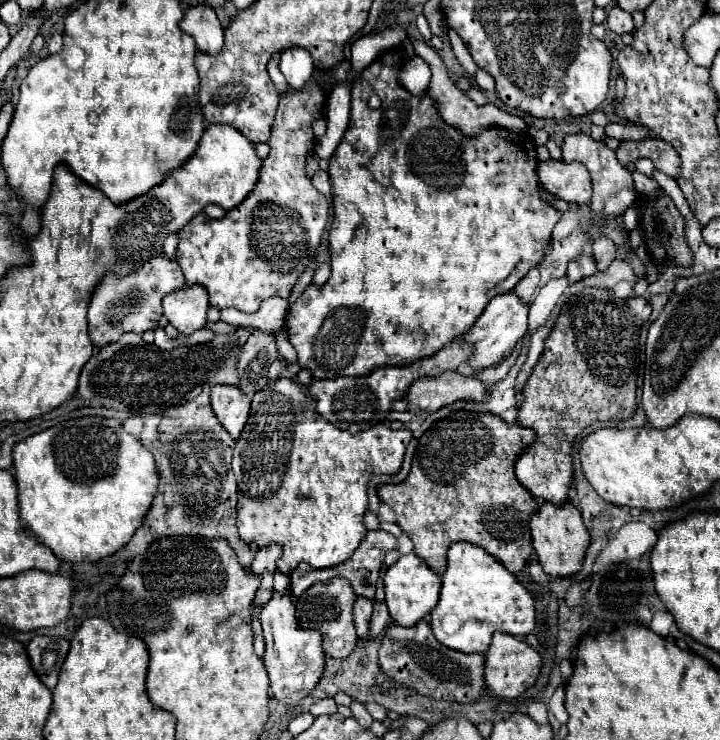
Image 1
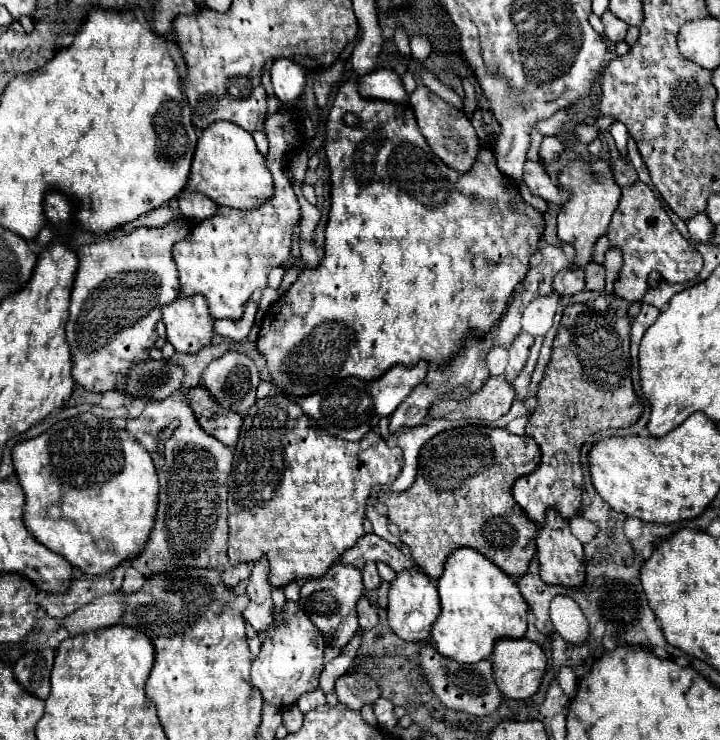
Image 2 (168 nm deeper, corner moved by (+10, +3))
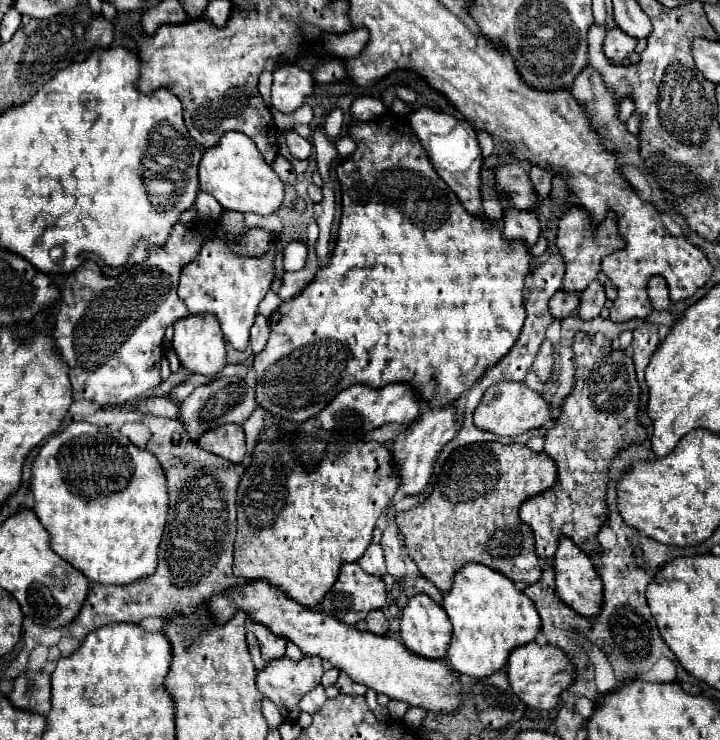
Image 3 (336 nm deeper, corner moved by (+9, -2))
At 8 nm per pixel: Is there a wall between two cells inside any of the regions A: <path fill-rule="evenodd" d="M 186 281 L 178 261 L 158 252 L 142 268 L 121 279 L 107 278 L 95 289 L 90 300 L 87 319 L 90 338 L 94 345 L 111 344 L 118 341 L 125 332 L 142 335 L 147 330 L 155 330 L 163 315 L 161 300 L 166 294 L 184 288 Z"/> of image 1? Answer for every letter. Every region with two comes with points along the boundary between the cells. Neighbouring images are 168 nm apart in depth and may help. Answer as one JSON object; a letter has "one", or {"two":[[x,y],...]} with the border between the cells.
{"A":"one"}

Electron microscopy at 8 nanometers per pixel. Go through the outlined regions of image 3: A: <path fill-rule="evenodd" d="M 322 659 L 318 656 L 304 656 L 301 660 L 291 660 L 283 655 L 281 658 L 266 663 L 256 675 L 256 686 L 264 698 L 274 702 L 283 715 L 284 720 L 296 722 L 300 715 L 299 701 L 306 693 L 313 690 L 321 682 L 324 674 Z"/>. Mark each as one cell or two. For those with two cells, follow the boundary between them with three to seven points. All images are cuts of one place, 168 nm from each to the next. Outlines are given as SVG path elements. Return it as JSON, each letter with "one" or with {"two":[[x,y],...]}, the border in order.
{"A":"one"}

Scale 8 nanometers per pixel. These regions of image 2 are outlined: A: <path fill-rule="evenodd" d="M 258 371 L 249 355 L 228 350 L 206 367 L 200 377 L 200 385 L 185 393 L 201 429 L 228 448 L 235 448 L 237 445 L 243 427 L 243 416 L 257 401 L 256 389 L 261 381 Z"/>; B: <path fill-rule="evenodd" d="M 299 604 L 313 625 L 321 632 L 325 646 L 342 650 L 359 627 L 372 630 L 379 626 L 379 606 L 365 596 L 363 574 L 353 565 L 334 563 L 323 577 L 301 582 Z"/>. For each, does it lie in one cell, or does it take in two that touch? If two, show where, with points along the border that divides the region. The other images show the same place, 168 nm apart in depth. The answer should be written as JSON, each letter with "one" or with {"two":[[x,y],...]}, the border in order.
{"A":{"two":[[198,386],[204,389],[213,402],[228,411],[238,412],[242,416]]},"B":{"two":[[364,595],[356,604],[359,626]]}}

